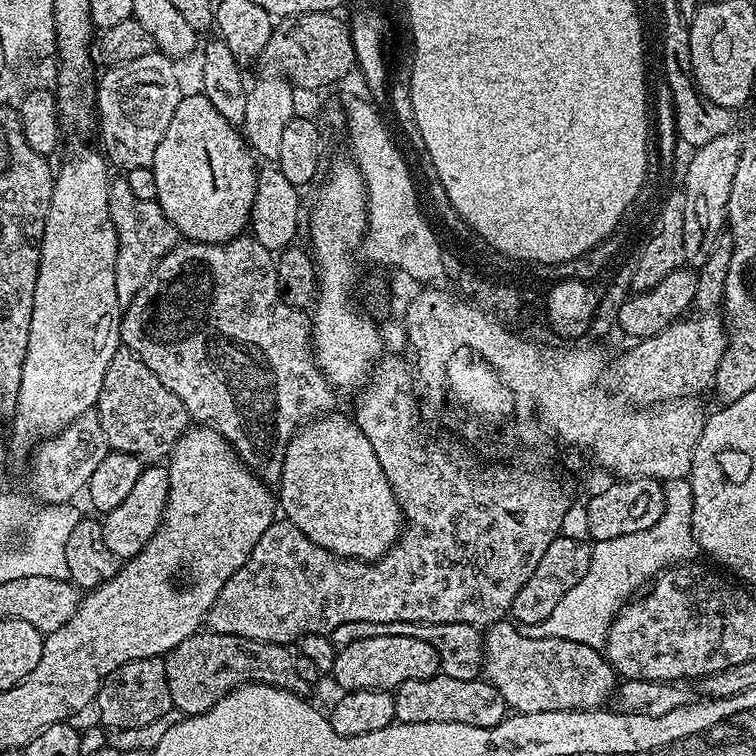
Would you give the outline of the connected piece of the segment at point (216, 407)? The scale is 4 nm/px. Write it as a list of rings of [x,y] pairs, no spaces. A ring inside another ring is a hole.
[[[241,234],[235,240],[227,240],[224,244],[177,243],[176,247],[171,248],[156,263],[152,277],[146,282],[146,286],[142,286],[142,290],[138,290],[138,294],[134,294],[134,298],[123,309],[120,317],[120,342],[139,360],[146,362],[150,370],[154,370],[158,382],[162,382],[162,386],[166,386],[170,394],[178,394],[178,398],[182,398],[182,406],[186,406],[189,417],[197,425],[212,428],[218,434],[222,434],[222,438],[226,438],[226,442],[236,451],[241,462],[248,467],[248,471],[255,472],[257,478],[269,486],[280,483],[284,451],[295,436],[296,429],[321,414],[333,411],[334,389],[316,364],[316,357],[312,351],[312,325],[309,313],[286,306],[286,302],[282,302],[278,294],[278,278],[273,253],[268,252],[266,246],[262,246],[262,242],[258,242],[251,234]]]

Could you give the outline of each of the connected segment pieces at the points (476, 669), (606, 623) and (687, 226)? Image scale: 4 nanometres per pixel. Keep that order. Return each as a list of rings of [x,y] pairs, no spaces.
[[[346,622],[330,634],[332,645],[337,650],[350,646],[350,642],[362,642],[362,638],[375,636],[413,636],[430,642],[440,659],[440,672],[450,678],[475,680],[481,675],[484,667],[484,632],[477,625],[466,622],[446,622],[445,624],[375,624],[374,622]]]
[[[691,479],[667,481],[664,484],[662,518],[658,518],[650,530],[638,530],[638,534],[622,534],[622,538],[595,541],[592,544],[590,570],[582,577],[582,582],[578,582],[578,586],[574,586],[574,590],[570,590],[570,594],[558,602],[554,614],[550,614],[546,622],[521,624],[520,633],[526,638],[566,638],[566,642],[582,642],[582,646],[603,649],[617,612],[629,600],[660,573],[678,564],[695,561],[701,555],[692,533],[693,514]]]
[[[735,131],[706,142],[706,146],[695,149],[684,172],[684,213],[682,214],[682,238],[684,258],[693,269],[700,269],[710,258],[718,238],[725,231],[728,219],[730,186],[734,186],[734,174],[738,171],[741,137]]]

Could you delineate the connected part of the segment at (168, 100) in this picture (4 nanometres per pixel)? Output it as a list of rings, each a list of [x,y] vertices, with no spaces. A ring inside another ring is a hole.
[[[153,50],[146,53],[142,58],[134,58],[134,62],[126,62],[125,64],[117,64],[107,69],[108,73],[104,77],[99,77],[96,84],[96,102],[94,105],[95,115],[98,117],[98,128],[100,124],[100,136],[105,140],[104,148],[102,147],[103,155],[106,157],[109,165],[121,168],[125,173],[130,170],[138,170],[139,168],[151,168],[154,162],[154,153],[158,150],[158,142],[162,142],[162,134],[166,134],[166,130],[170,127],[170,118],[174,118],[174,110],[178,110],[178,102],[182,98],[180,92],[180,84],[176,81],[176,68],[173,57],[165,56],[159,50]]]

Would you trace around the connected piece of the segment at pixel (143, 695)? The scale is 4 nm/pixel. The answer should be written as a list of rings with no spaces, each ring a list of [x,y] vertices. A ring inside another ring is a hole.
[[[159,656],[138,658],[118,666],[102,682],[94,701],[94,709],[108,730],[140,728],[155,725],[156,720],[173,711],[170,686],[166,686],[164,661]]]

